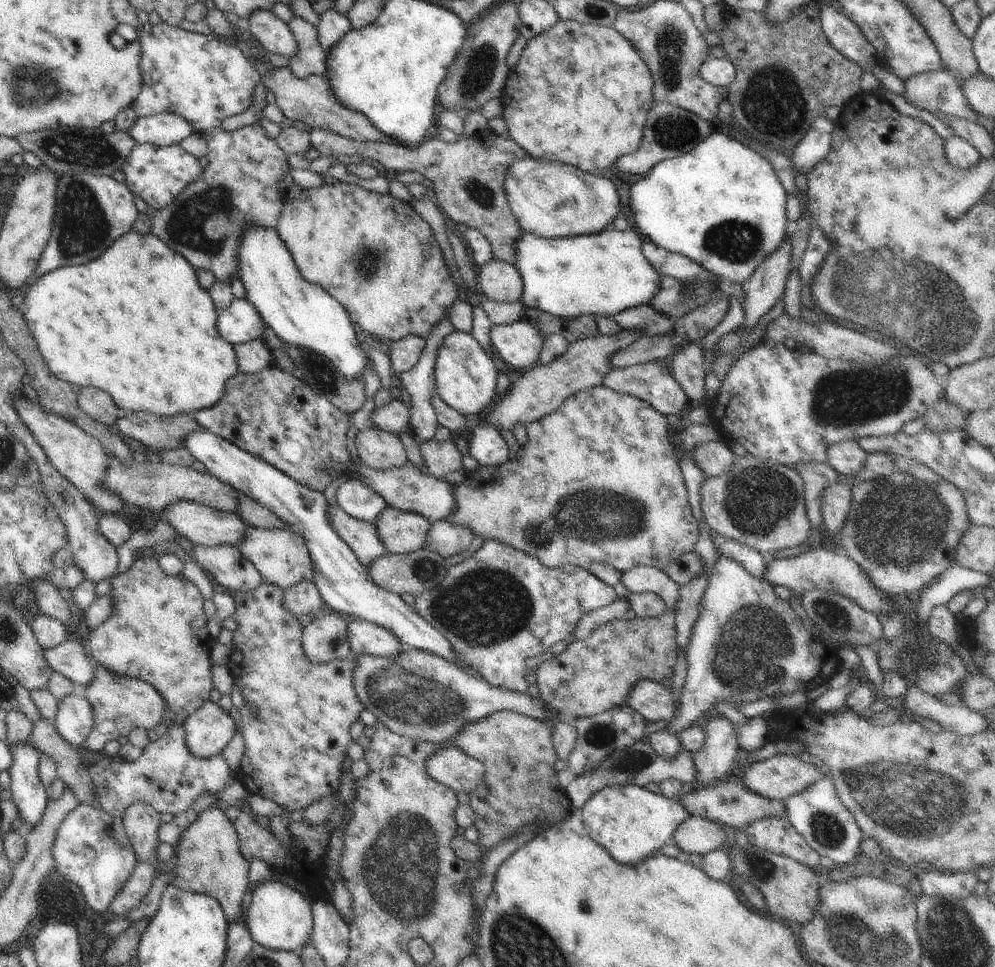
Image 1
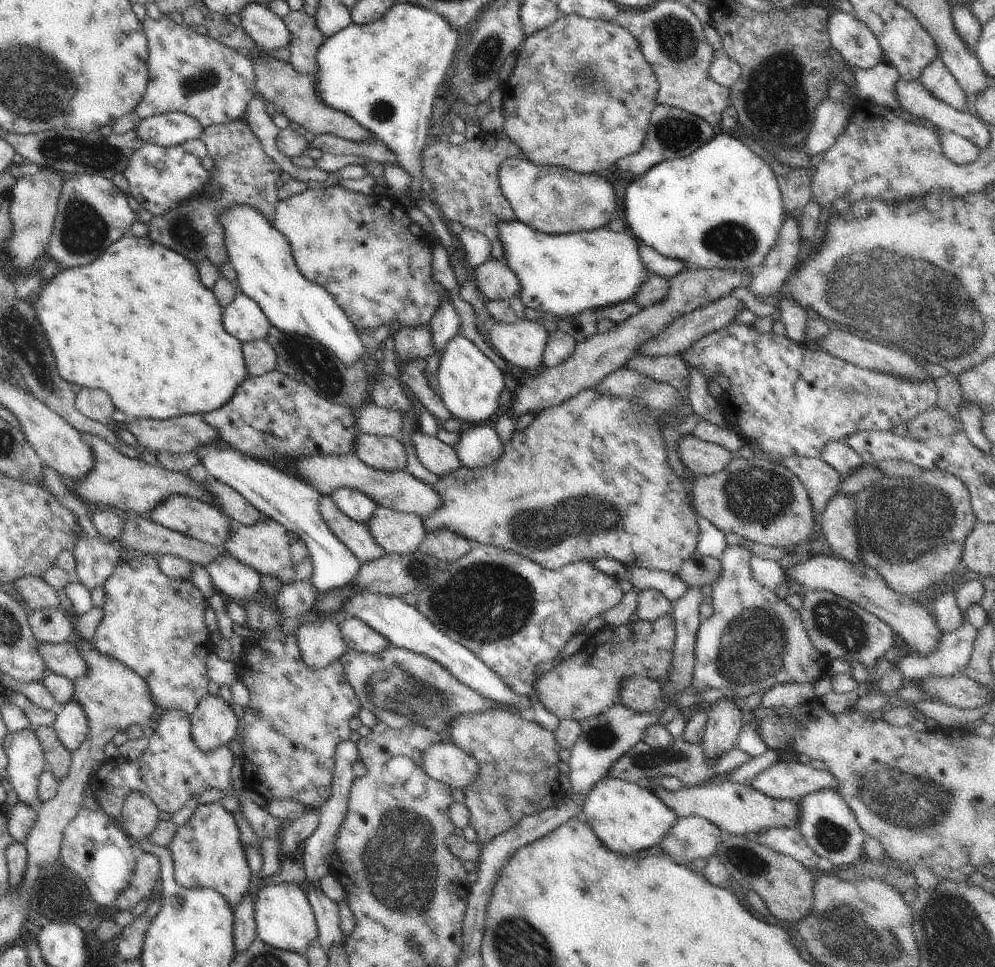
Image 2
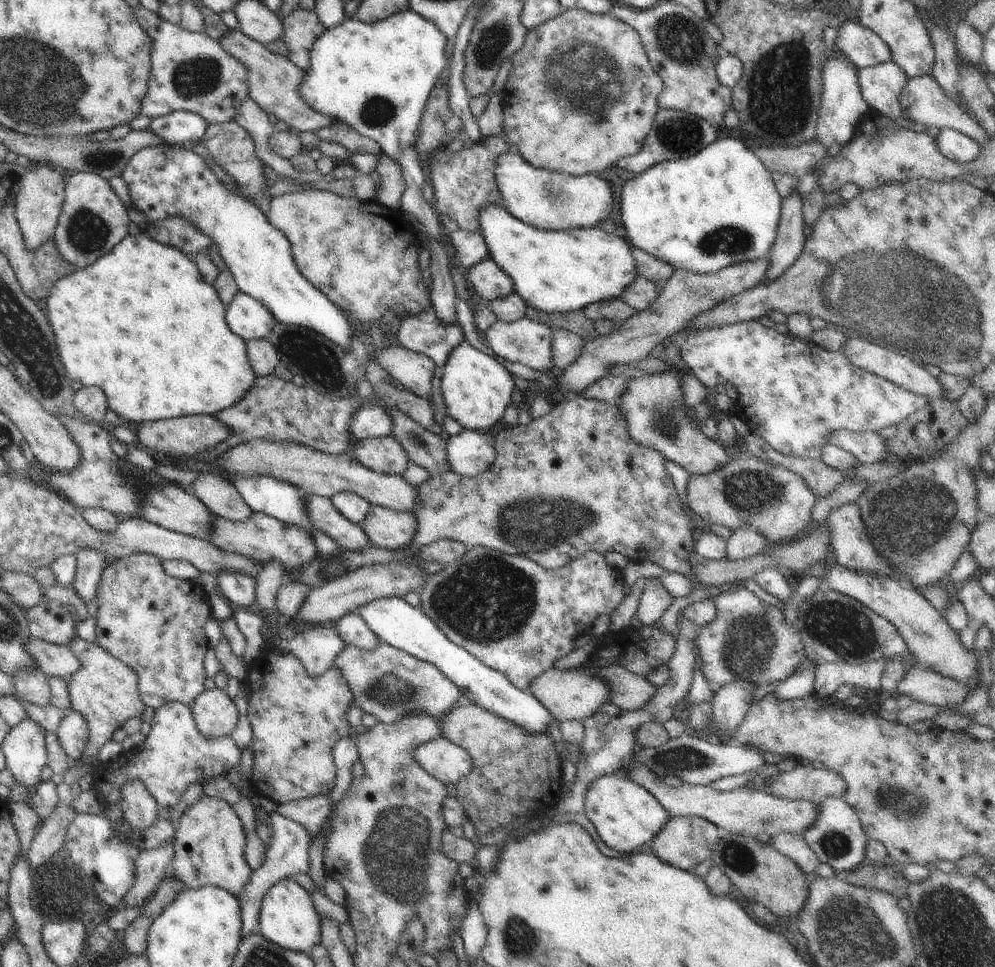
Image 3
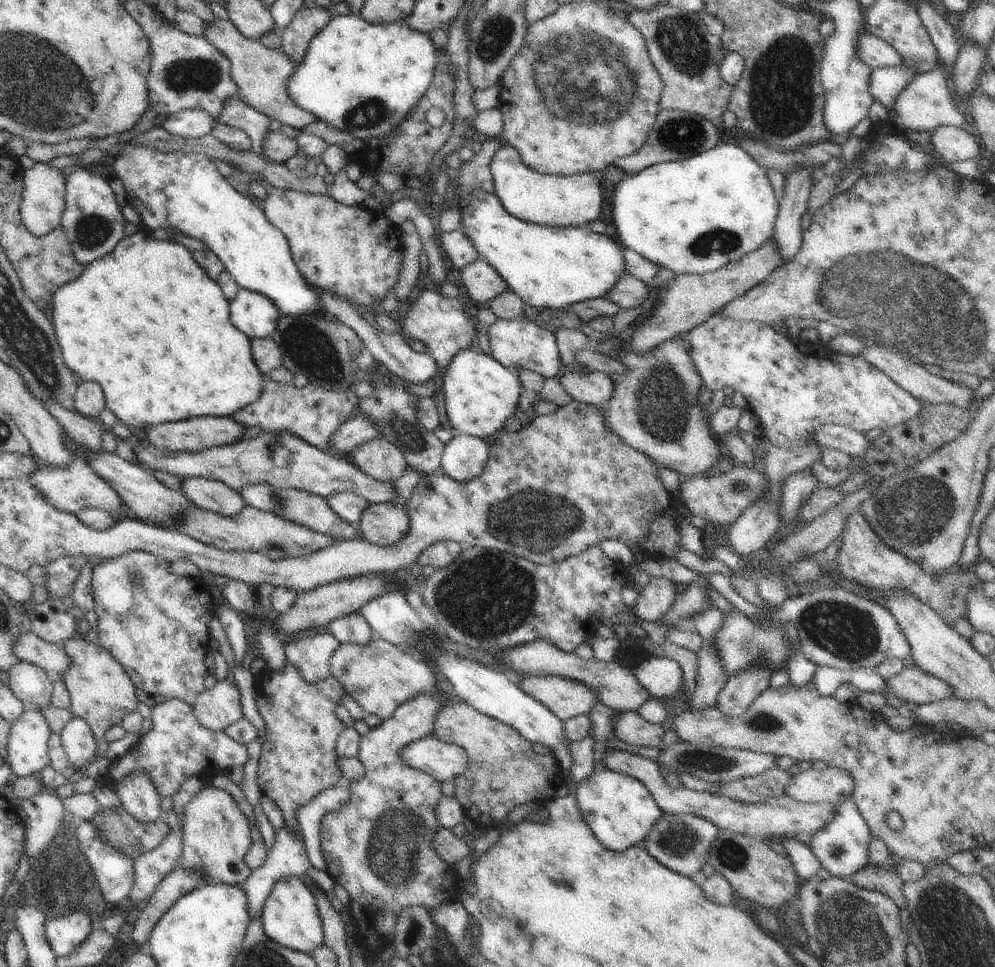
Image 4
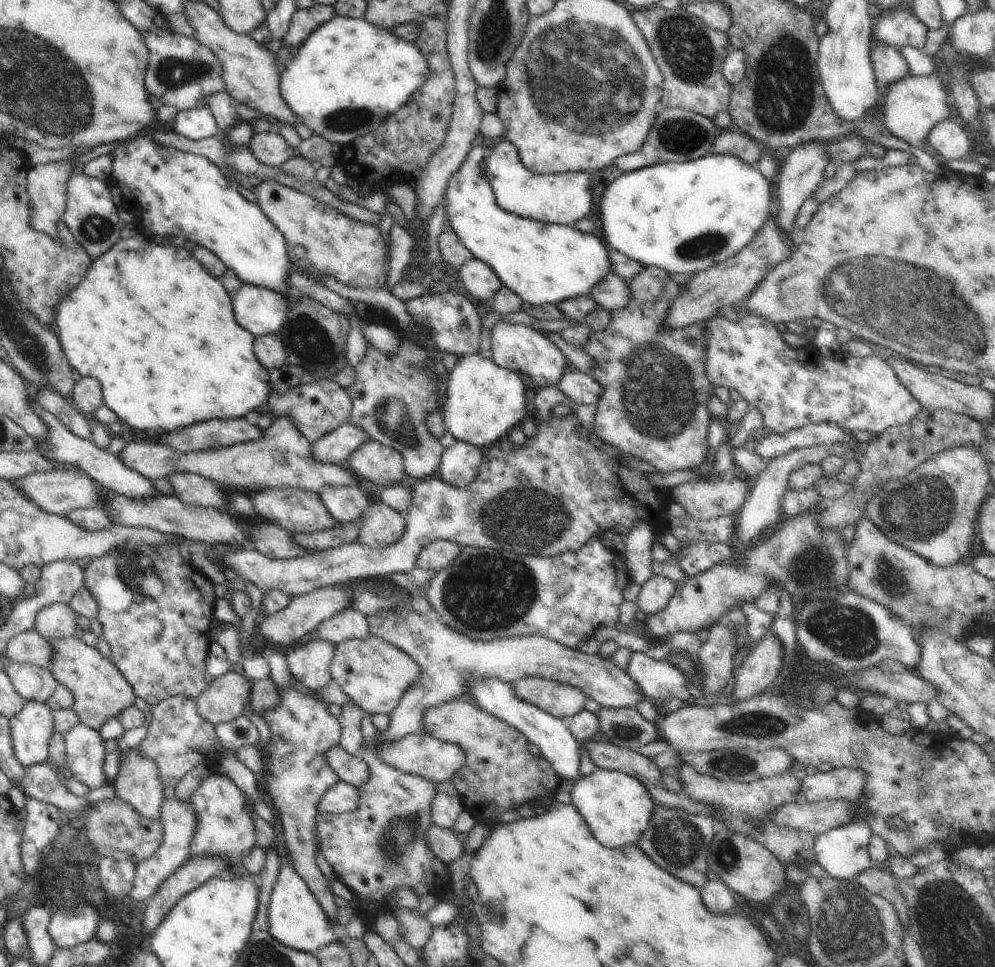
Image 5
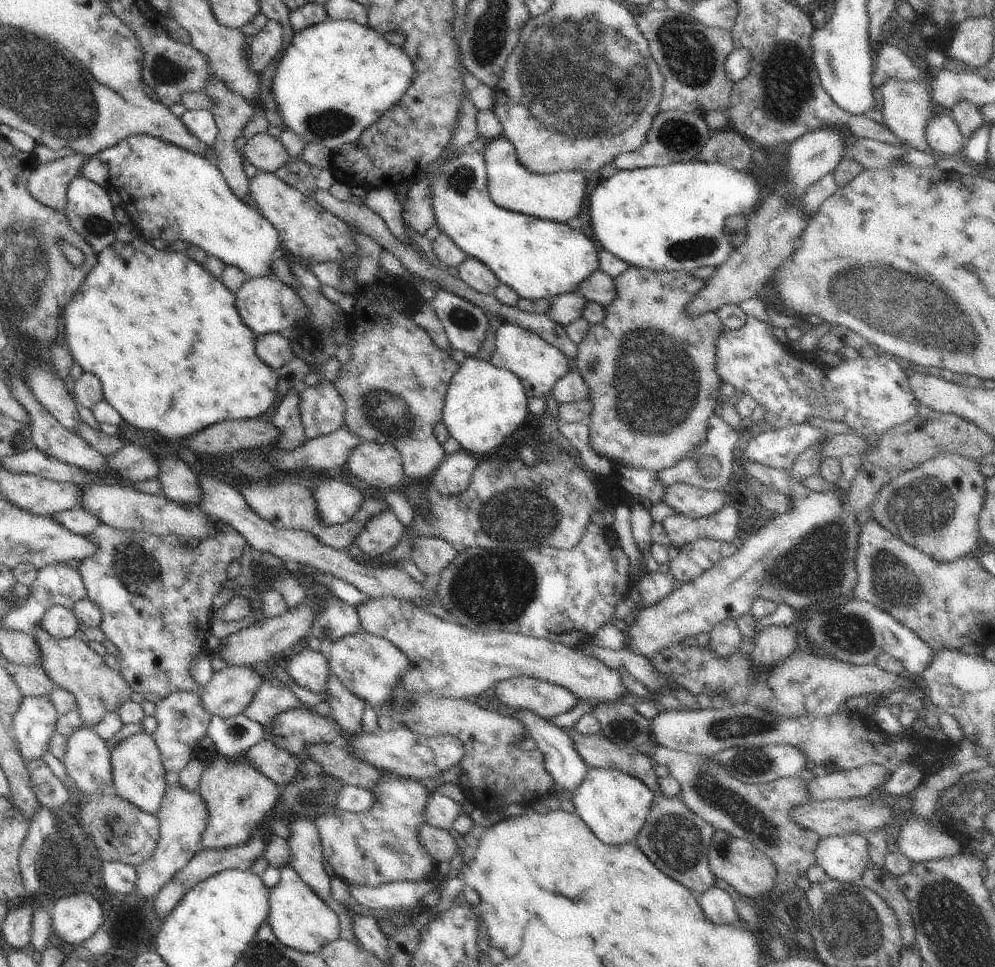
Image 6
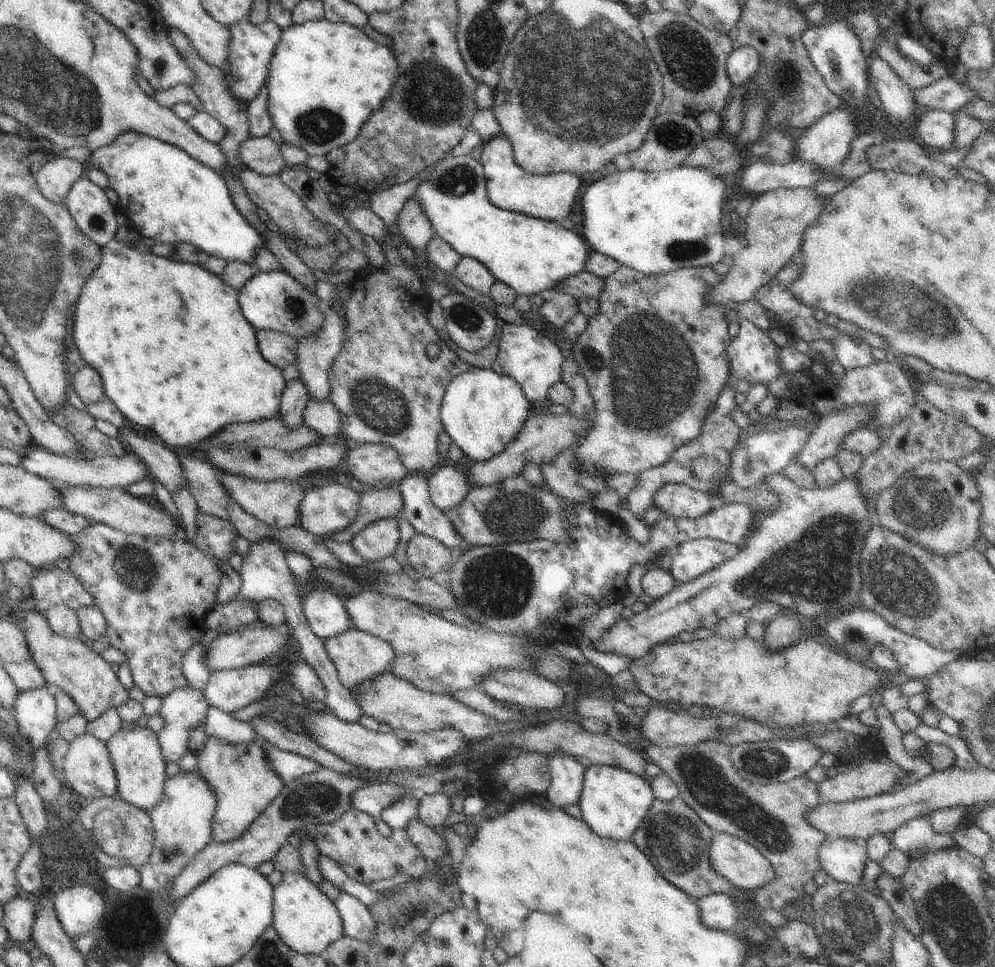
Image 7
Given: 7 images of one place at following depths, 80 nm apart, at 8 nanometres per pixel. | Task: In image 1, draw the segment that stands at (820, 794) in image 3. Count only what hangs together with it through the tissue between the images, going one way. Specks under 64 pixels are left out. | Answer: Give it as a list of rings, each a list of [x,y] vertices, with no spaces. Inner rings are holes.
[[[776,755],[759,763],[752,763],[740,773],[741,780],[750,791],[773,801],[786,801],[791,796],[811,787],[826,775],[811,763],[805,763],[794,755]]]

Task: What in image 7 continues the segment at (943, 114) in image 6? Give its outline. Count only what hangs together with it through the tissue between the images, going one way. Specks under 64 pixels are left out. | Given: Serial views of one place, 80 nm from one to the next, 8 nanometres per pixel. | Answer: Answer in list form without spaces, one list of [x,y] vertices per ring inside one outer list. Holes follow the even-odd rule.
[[[926,109],[915,120],[915,130],[926,144],[952,150],[956,114],[942,109]]]

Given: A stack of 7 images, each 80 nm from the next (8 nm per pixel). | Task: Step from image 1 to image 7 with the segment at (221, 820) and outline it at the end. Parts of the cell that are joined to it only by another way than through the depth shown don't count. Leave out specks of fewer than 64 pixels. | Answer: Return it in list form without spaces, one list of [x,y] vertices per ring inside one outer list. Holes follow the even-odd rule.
[[[207,736],[205,747],[197,754],[199,772],[211,784],[217,796],[217,807],[212,821],[212,841],[215,843],[227,843],[242,836],[285,785],[270,766],[263,744],[260,737],[233,745]]]

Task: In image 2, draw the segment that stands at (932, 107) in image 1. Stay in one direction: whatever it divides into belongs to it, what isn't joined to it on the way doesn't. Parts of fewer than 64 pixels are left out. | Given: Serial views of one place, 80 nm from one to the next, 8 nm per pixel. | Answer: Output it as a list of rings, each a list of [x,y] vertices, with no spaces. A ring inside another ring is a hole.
[[[938,52],[937,57],[922,71],[918,81],[922,81],[940,100],[950,103],[956,110],[966,110],[966,95],[956,77],[948,70],[944,59]]]

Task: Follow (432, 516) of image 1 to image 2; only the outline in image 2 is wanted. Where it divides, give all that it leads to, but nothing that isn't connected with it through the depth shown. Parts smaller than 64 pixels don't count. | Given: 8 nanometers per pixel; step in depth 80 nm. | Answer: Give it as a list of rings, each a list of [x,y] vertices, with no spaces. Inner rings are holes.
[[[354,452],[348,453],[347,455],[304,455],[291,464],[291,472],[293,473],[292,477],[296,477],[300,479],[302,483],[315,488],[321,495],[332,496],[339,488],[349,488],[369,496],[378,506],[390,507],[401,513],[414,513],[421,515],[422,518],[437,511],[437,508],[442,502],[441,495],[435,490],[432,490],[430,485],[417,480],[407,473],[406,470],[388,472],[372,468],[364,464]]]

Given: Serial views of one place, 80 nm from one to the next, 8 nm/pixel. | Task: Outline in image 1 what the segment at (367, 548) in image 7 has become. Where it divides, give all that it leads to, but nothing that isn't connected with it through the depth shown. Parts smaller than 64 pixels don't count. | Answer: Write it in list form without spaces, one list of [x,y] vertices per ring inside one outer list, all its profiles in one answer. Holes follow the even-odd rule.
[[[388,506],[374,522],[378,538],[392,554],[406,554],[422,549],[431,523],[421,514]]]

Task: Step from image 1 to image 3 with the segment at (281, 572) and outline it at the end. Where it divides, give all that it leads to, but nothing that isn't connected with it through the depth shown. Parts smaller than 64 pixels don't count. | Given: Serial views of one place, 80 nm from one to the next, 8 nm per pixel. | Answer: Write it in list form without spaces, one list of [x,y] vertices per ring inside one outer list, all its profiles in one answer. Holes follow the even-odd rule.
[[[254,511],[243,521],[214,517],[213,531],[211,535],[207,536],[207,541],[226,552],[256,559],[263,566],[266,566],[272,559],[278,559],[283,562],[284,572],[305,567],[314,557],[318,556],[317,551],[319,550],[310,531],[283,523],[269,514]]]

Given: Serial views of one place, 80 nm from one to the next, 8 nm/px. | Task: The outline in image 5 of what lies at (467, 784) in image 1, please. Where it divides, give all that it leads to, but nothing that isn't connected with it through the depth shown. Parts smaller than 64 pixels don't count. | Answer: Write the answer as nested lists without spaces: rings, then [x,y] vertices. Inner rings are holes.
[[[426,733],[409,734],[392,742],[380,743],[377,754],[388,766],[421,776],[433,783],[450,779],[465,763],[465,752],[459,744],[435,739]]]

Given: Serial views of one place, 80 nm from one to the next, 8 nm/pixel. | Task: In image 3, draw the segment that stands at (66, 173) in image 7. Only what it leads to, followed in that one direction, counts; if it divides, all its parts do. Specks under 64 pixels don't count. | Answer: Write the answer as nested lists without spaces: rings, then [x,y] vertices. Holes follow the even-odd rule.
[[[42,164],[20,176],[18,186],[15,215],[27,249],[34,250],[43,245],[54,234],[64,204],[65,181],[56,168]]]

